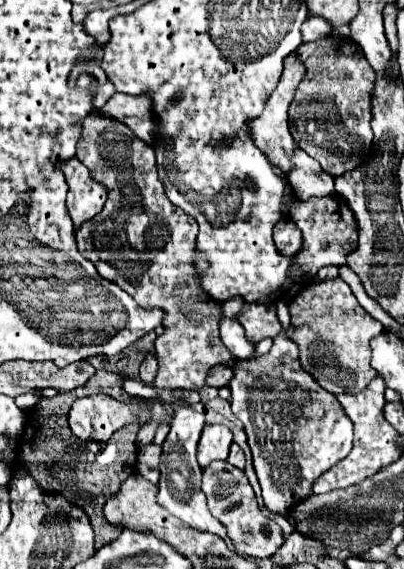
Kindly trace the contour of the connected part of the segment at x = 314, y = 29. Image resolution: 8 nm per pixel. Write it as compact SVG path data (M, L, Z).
M308 16L308 20L302 24L302 38L304 38L304 42L324 38L330 32L332 32L332 26L324 18L318 18L318 16Z

